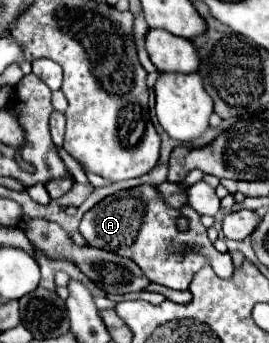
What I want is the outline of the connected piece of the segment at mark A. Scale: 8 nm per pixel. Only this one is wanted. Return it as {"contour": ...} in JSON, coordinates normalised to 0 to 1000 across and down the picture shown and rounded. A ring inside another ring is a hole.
{"contour":[[[524,539],[502,551],[442,557],[398,580],[383,580],[361,603],[346,603],[338,615],[316,621],[316,633],[301,638],[294,673],[338,720],[398,726],[450,749],[494,755],[524,778],[532,802],[546,802],[554,819],[599,825],[636,843],[695,843],[717,802],[762,767],[777,767],[792,778],[799,802],[822,813],[851,813],[866,802],[859,743],[814,738],[792,720],[792,708],[770,691],[770,668],[740,650],[740,621],[717,615],[703,598],[688,598],[673,609],[621,603],[606,574],[591,569],[591,557],[569,539]],[[665,633],[688,633],[703,644],[695,673],[658,668]],[[621,708],[732,714],[747,726],[747,738],[732,738],[717,749],[643,749],[613,732]]]}

